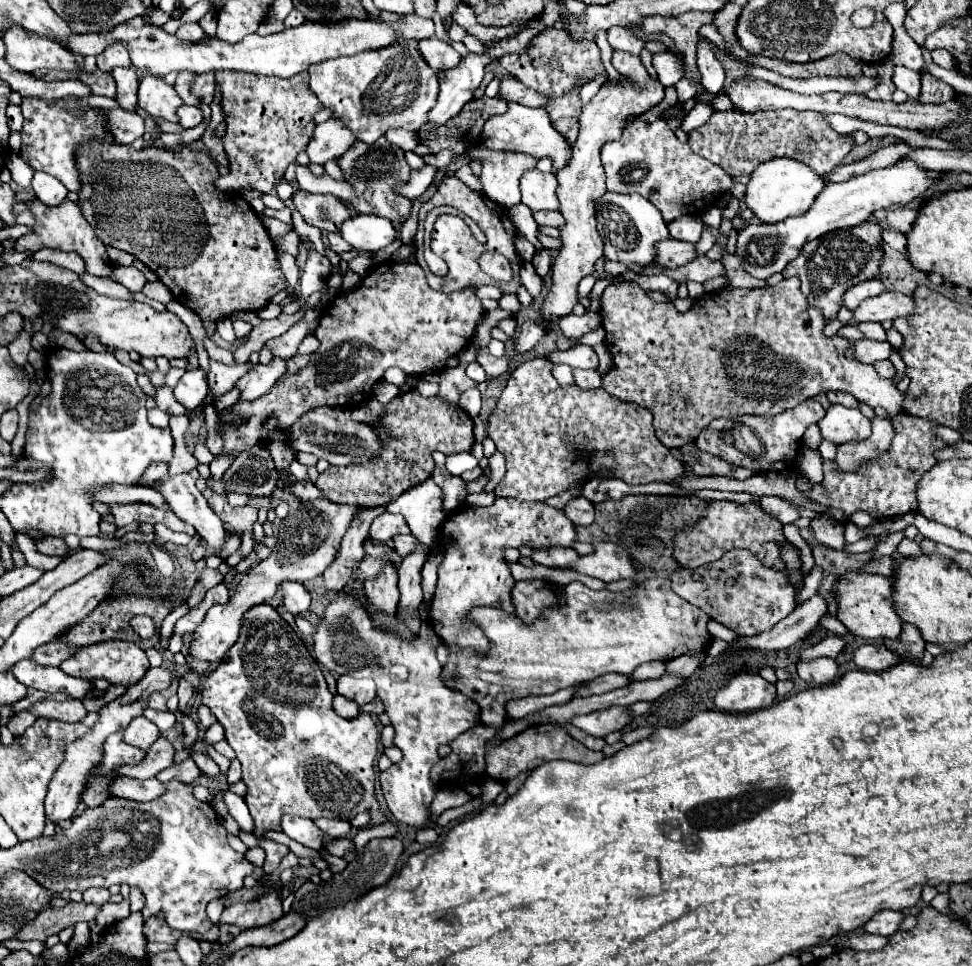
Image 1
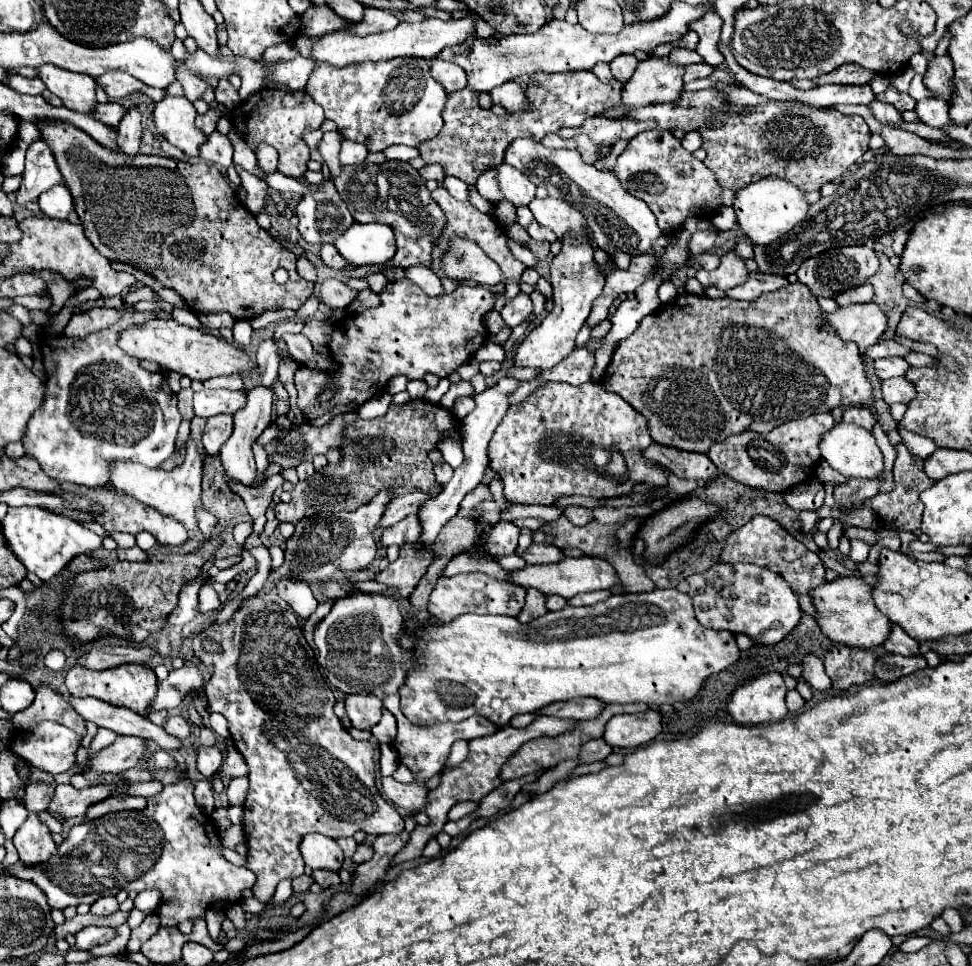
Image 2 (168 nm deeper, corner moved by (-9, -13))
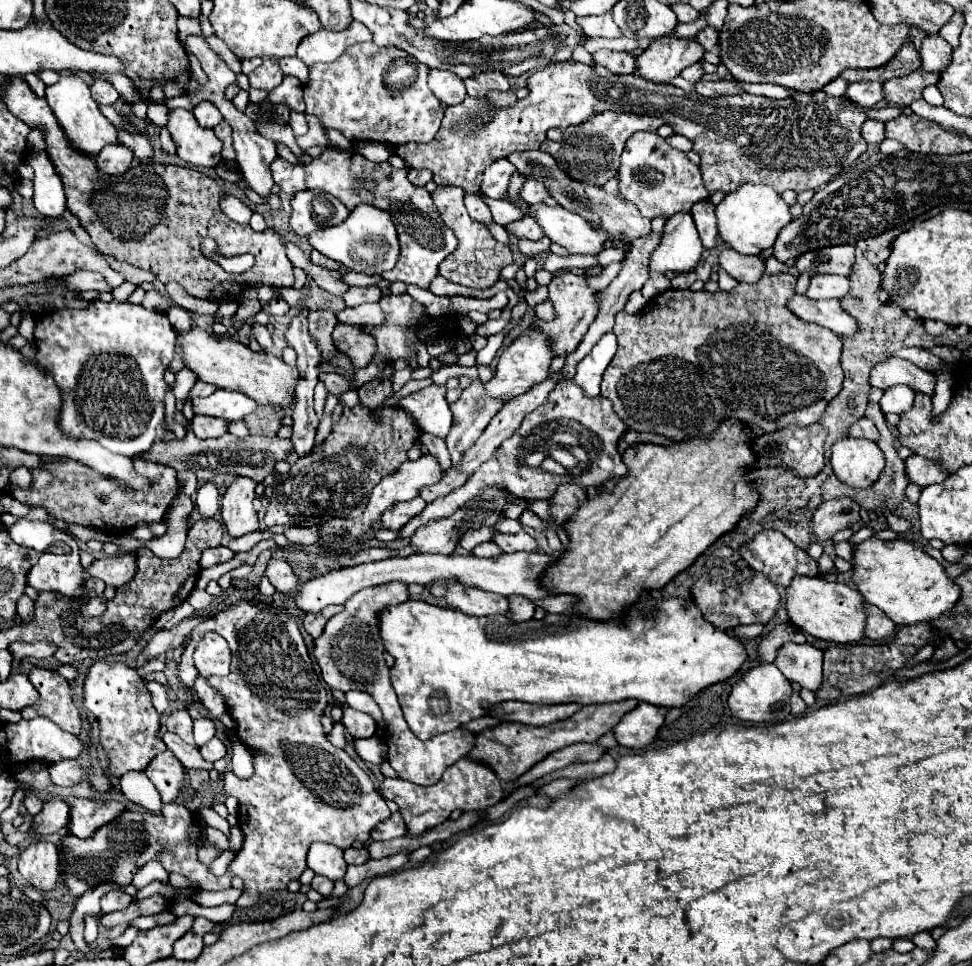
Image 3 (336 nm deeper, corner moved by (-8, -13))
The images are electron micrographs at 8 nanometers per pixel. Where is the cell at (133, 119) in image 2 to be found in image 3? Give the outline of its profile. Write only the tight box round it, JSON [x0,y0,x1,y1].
[98,144,134,174]

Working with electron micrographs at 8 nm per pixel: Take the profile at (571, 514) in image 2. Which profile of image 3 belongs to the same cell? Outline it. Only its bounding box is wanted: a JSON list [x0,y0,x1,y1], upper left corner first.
[550,484,586,524]

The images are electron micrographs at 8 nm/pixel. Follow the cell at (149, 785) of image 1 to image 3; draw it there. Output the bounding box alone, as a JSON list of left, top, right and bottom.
[68,798,126,838]

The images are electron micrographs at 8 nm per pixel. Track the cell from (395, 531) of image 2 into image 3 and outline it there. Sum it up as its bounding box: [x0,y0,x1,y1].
[382,498,426,532]

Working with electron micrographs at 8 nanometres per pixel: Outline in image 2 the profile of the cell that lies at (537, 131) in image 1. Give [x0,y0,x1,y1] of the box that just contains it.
[505,140,661,268]

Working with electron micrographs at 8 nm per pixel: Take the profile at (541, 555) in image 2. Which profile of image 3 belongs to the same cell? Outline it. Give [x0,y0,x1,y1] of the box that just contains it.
[492,530,538,552]

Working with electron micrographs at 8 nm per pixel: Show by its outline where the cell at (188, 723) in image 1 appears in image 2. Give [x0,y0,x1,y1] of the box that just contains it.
[5,780,255,926]

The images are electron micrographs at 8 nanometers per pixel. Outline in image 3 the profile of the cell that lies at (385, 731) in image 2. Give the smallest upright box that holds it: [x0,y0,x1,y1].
[345,691,384,728]

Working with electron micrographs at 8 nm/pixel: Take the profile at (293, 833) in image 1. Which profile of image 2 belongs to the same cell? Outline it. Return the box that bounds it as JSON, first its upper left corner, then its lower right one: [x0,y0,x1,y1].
[301,834,345,872]

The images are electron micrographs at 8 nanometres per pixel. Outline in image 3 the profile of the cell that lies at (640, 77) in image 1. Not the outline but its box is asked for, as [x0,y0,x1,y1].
[592,50,636,74]

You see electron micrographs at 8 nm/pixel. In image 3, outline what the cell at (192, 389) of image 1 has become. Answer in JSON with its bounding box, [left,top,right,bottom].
[192,390,256,422]

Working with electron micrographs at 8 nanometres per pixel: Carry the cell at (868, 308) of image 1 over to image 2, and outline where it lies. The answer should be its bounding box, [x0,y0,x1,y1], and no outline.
[821,304,887,362]

